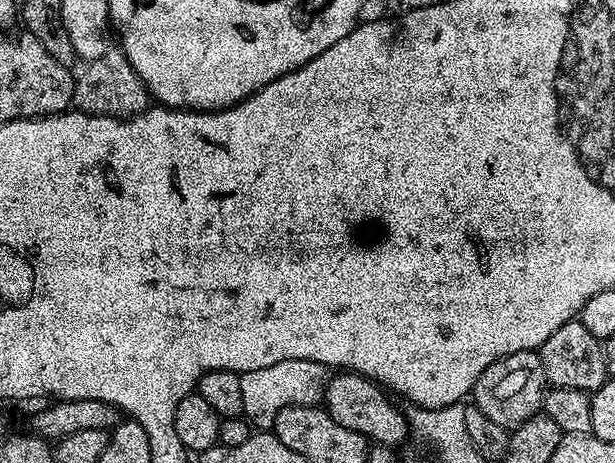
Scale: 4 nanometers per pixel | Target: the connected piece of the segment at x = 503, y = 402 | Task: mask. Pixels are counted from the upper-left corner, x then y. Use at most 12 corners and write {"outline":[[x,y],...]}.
{"outline":[[541,354],[488,365],[472,403],[513,429],[542,411]]}

